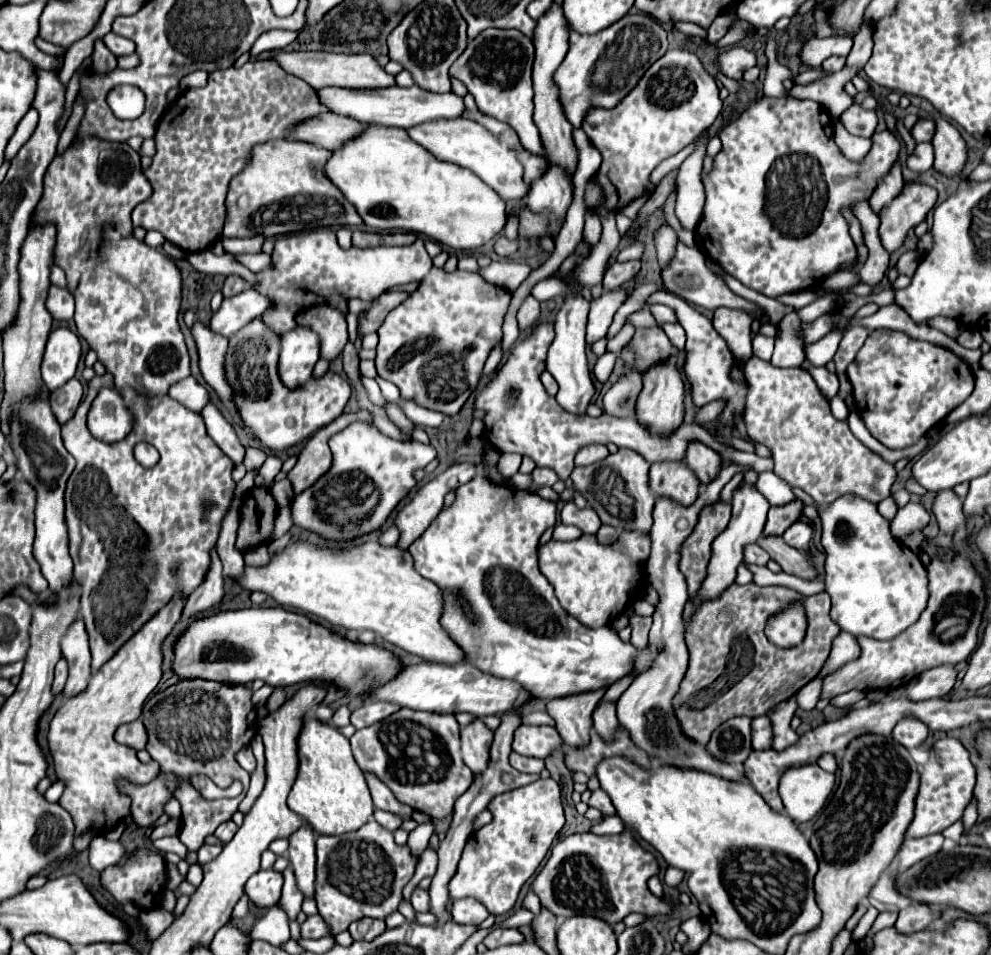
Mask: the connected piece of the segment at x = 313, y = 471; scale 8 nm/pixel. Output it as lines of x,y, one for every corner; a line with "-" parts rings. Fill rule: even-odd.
355,412
355,414
341,414
333,424
321,428
321,432
317,432
313,438
307,440
305,448
301,450
297,464
291,468
291,472
287,474
289,480
293,482
293,490
295,494
301,494
305,488
313,486
329,468
333,462
333,454
327,446
327,440
341,428
345,428
347,424
355,421
372,422
371,414
367,412

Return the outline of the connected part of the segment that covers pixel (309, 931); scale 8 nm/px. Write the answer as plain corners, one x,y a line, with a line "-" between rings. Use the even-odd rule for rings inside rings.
319,914
317,916
309,916
301,924
301,936
303,938
323,938
323,936
329,936
329,926
325,924
325,920

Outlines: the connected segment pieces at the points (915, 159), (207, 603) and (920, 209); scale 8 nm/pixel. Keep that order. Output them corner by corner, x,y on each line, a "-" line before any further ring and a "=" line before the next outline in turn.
929,142
917,144
915,152
907,158
907,168
913,172
927,172
933,166
933,146
=
215,548
211,550
211,568
205,574
205,580
199,584
199,588
195,588
189,598
185,600
185,616
193,616
201,610
207,610
215,604
219,604
223,598
223,568
221,568
221,560
215,552
=
907,184
903,192
891,200
885,210
881,212
879,220
879,236
887,252
897,250
905,234
915,228
919,222
925,220
925,214
935,206
937,190
925,184

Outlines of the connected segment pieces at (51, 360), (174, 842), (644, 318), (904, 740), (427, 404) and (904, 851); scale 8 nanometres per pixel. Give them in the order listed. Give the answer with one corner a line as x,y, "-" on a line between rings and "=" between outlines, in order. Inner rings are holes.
57,328
49,334
43,362
41,378
49,390
61,388
67,380
75,376
81,356
79,338
69,328
=
167,836
167,838
157,838
157,840
153,840
153,846
155,846
155,850
159,850
159,852
175,852
175,854
179,854
179,856
187,856
187,848
181,844
181,840
177,838
177,836
=
643,308
641,312
635,312
627,318
627,322
631,322
635,328
651,328
651,326
659,326
655,320
653,320
653,314
649,312
649,308
=
905,716
905,720
897,722
897,728
893,730
893,738
911,750
927,738
927,732
929,728
921,724
921,720
913,720
913,716
=
431,268
431,272
421,280
421,286
417,292
413,292
399,308
391,310
389,316
385,318
385,322
381,324
381,328
377,330
379,334
379,344
377,344
377,358
375,358
375,364
377,364
377,372
381,378
393,382
399,390
401,390
401,396
407,398
407,400
413,400
417,402
419,406
423,408
429,408
429,410
435,410
435,412
443,412
447,416
453,416
461,410
461,406
465,404
465,400
471,396
471,392
477,388
477,382
481,378
481,372
483,372
483,366
485,366
485,360
493,348
493,344
497,344
497,340
501,340
501,326
503,326
503,318
505,318
505,312
509,308
509,302
511,302
511,292
507,292
505,288
499,288
495,284
489,284
485,282
479,274
475,272
461,272
461,270
455,270
455,272
445,272
443,268
=
933,834
927,838
915,838
915,840
905,840
899,854
897,854
897,862
901,868
909,868
913,864
917,864
919,860
937,854
943,846
943,836
941,834

